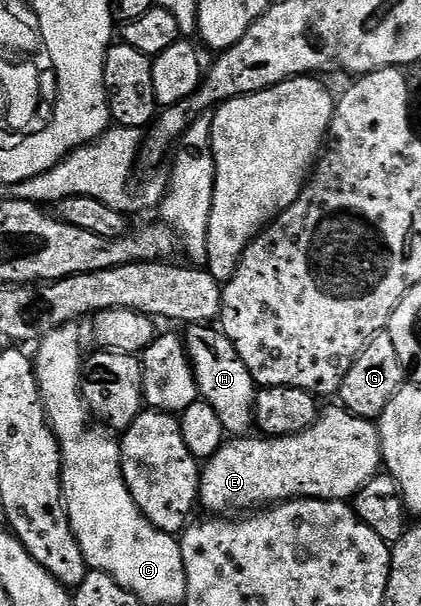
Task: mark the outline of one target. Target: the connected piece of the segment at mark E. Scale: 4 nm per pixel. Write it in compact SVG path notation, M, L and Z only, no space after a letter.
M340 404L330 410L322 409L315 424L301 434L282 438L268 436L241 436L226 441L213 458L204 463L201 472L199 502L213 516L230 512L249 512L266 504L280 504L295 498L318 498L324 502L351 500L382 469L381 432L376 421L360 418Z

